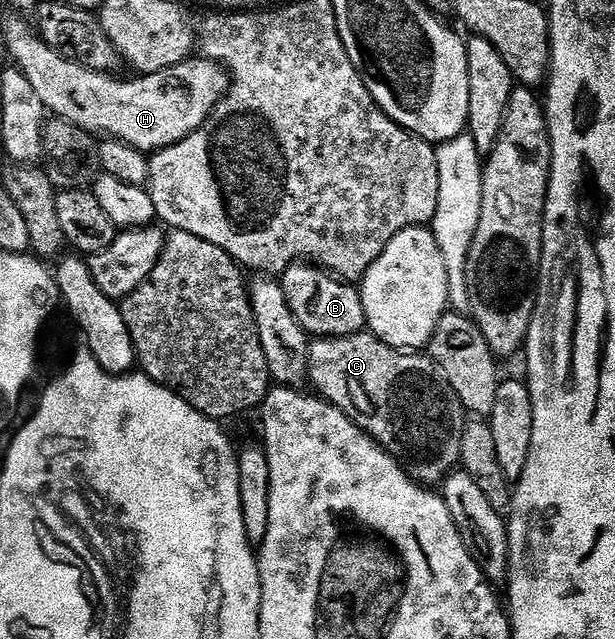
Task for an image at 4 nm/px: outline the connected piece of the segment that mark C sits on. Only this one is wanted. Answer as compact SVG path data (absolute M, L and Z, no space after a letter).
M358 332L355 334L332 334L330 336L319 336L311 342L311 351L309 352L309 380L312 381L322 397L333 400L335 405L350 412L357 419L360 426L370 434L376 442L384 449L395 455L400 462L404 463L406 469L418 481L424 484L439 484L443 479L460 465L459 457L461 456L461 436L465 432L469 421L468 411L464 410L463 402L459 399L459 394L453 392L453 384L449 384L449 376L445 376L445 372L439 366L438 362L431 359L430 353L420 352L418 350L401 350L397 346L390 346L380 340L376 334L370 332Z

